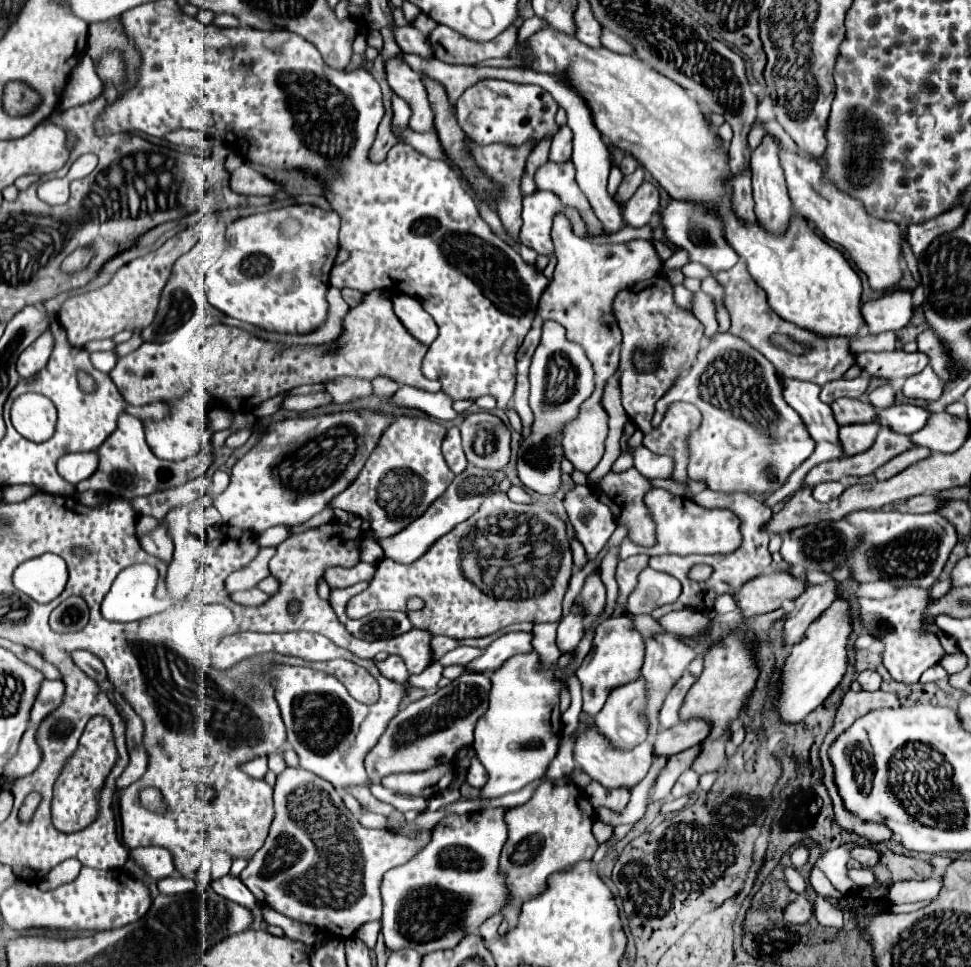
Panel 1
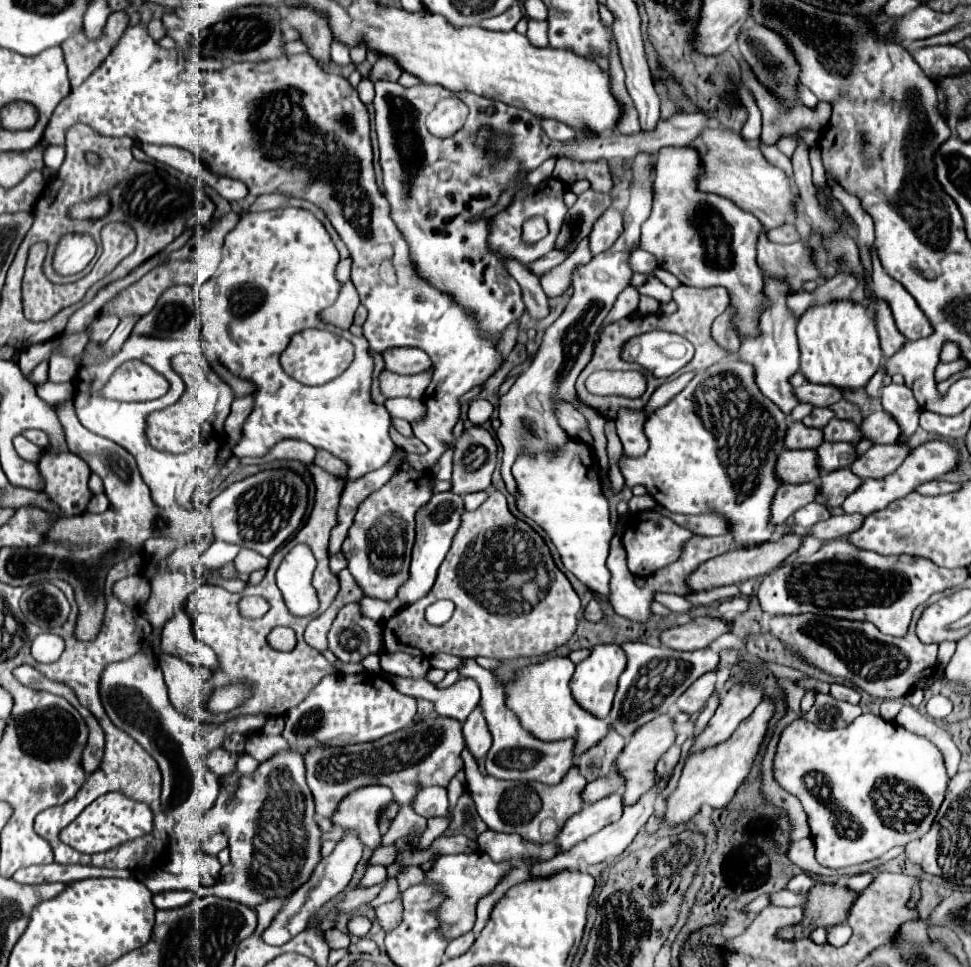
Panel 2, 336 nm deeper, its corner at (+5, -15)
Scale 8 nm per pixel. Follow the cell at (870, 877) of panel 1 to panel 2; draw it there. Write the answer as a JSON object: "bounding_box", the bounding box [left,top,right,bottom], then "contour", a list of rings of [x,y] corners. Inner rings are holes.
{"bounding_box":[770,890,808,906],"contour":[[[780,890],[776,894],[770,894],[770,898],[776,906],[804,906],[808,900],[804,894],[794,894],[790,890]]]}

